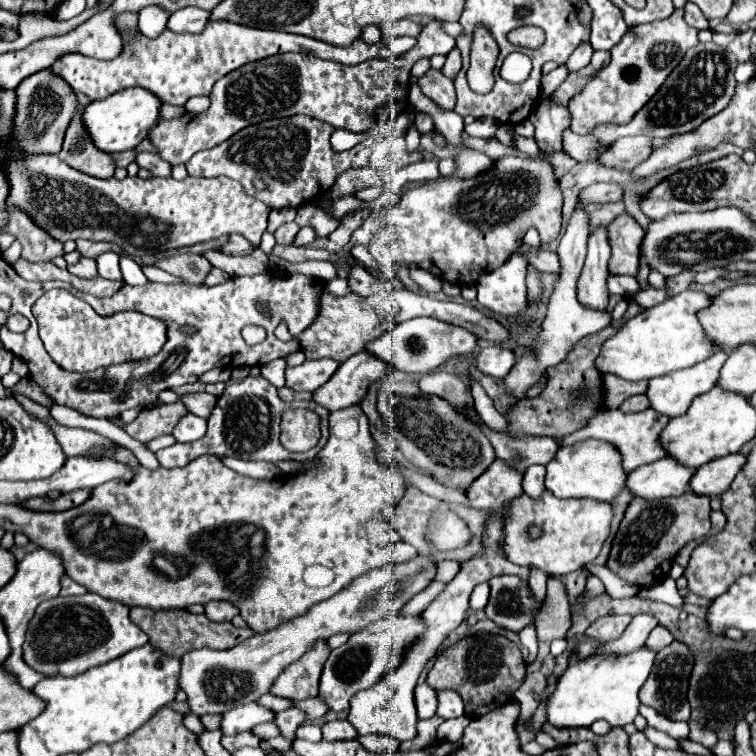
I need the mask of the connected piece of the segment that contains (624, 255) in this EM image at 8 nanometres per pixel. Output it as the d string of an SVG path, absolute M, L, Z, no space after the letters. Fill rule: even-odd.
M622 212L608 226L608 238L612 246L610 274L630 274L636 276L640 266L640 242L642 226L634 216Z

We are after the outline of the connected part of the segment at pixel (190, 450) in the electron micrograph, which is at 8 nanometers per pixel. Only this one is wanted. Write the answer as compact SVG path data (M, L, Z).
M262 376L258 378L246 378L238 384L232 384L224 390L224 394L218 398L216 408L212 410L208 418L208 432L204 438L190 442L190 444L172 444L168 448L162 448L156 452L156 458L160 466L164 468L182 468L188 462L196 460L204 454L214 456L234 456L242 460L266 460L266 462L278 462L278 460L312 460L320 448L312 448L302 454L292 454L280 444L280 418L284 410L290 408L308 408L320 416L320 422L324 424L328 420L328 414L324 408L318 408L318 404L312 402L282 402L276 394L276 388Z

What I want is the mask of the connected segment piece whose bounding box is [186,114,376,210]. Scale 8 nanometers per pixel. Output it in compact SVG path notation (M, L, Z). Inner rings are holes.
M296 114L290 118L272 118L254 126L244 128L230 140L218 144L218 148L202 150L186 162L190 176L230 176L238 180L244 192L256 200L268 204L268 208L298 208L304 202L326 196L336 176L348 168L364 166L372 154L374 138L368 138L348 152L336 152L330 146L334 128L312 116ZM254 178L262 178L268 184L266 192L256 192L252 186Z

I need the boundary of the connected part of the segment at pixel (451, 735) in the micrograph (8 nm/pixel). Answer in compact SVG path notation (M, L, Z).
M460 716L460 718L452 718L452 720L446 720L442 726L440 726L440 740L446 740L446 742L458 742L462 738L462 732L464 728L470 724L470 718L468 716Z

